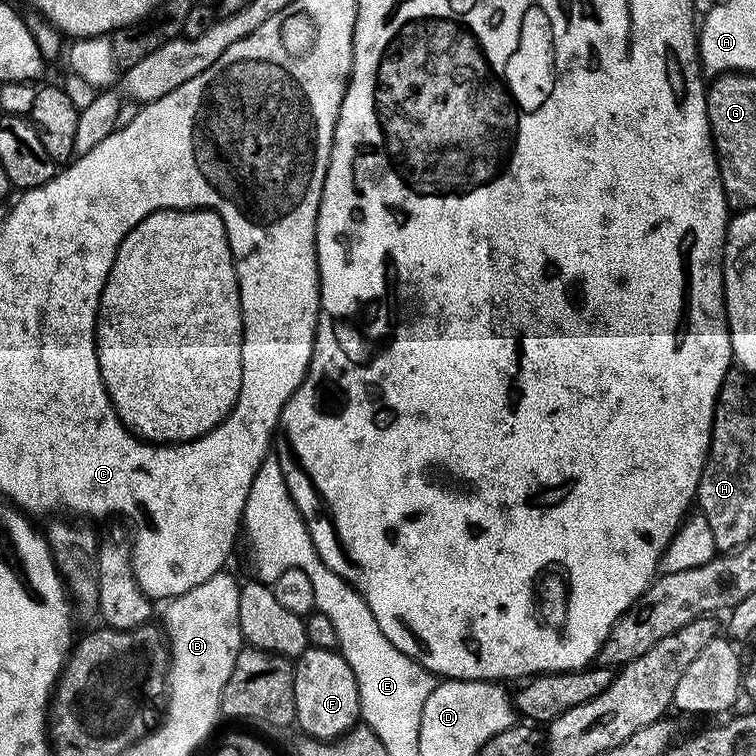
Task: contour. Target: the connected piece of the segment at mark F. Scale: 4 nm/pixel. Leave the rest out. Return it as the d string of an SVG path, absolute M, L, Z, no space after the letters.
M314 648L307 650L295 661L292 673L292 699L294 720L304 731L305 737L314 740L338 740L351 728L357 727L361 719L360 695L354 670L339 651L331 648Z

